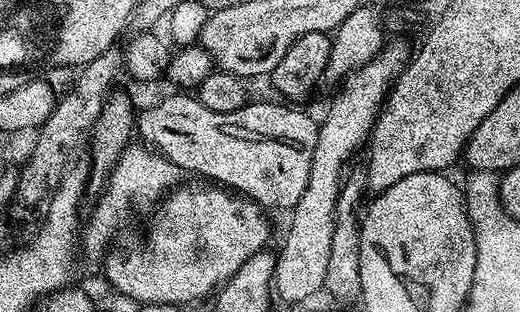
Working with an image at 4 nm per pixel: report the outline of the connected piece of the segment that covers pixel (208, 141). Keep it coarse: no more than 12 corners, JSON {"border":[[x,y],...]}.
{"border":[[174,91],[136,133],[179,170],[290,211],[319,122],[274,101]]}

